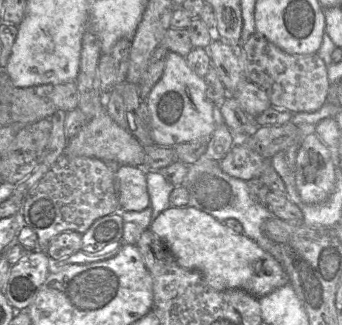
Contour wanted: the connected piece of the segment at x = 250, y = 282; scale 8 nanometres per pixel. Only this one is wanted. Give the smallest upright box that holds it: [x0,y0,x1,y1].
[150,206,289,298]

